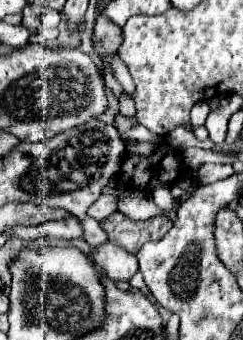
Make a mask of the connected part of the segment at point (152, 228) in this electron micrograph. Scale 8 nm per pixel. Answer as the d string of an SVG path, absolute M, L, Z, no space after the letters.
M119 211L101 221L101 227L107 233L109 241L113 241L115 245L123 247L129 253L137 253L147 241L163 239L171 225L173 225L171 219L163 215L151 217L147 221L133 221Z

